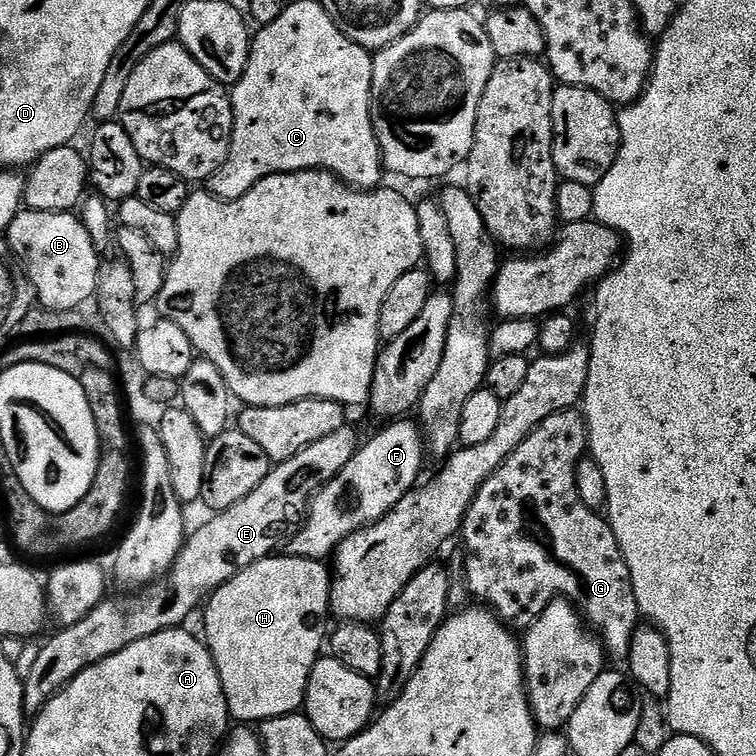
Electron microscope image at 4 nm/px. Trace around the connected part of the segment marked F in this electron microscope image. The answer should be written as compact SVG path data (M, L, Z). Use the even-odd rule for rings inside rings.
M397 418L384 426L377 436L365 439L340 474L312 497L300 533L286 545L287 555L327 561L350 534L378 522L387 512L393 512L398 502L417 487L419 480L416 479L424 468L424 456L424 437L419 423L412 418Z

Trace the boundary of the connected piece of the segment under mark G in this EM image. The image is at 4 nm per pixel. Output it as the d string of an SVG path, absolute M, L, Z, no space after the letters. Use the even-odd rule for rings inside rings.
M579 411L556 412L532 431L530 438L526 438L526 442L522 442L522 446L518 446L518 450L514 450L514 454L510 454L510 458L506 458L506 462L502 462L500 469L494 474L490 474L490 478L486 478L486 482L473 498L472 505L468 507L462 529L465 552L464 576L468 579L469 590L480 599L477 601L481 605L491 608L513 630L529 628L542 614L542 610L546 610L546 606L550 606L552 600L557 598L571 600L580 609L585 621L595 629L600 639L603 640L607 655L611 659L613 656L614 659L624 662L627 661L630 654L630 642L634 638L636 629L641 627L642 613L638 606L638 598L634 598L630 570L626 566L626 558L622 558L622 550L618 546L618 538L614 538L614 530L609 526L607 519L599 511L588 508L586 502L582 502L582 498L578 494L578 486L576 485L578 462L585 459L588 451L588 424Z

